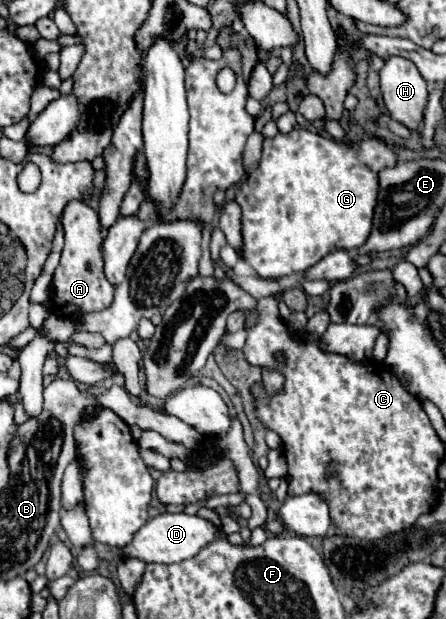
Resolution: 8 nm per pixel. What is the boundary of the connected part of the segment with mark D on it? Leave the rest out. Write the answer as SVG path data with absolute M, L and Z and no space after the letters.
M164 512L164 514L158 514L156 518L148 520L148 524L144 528L140 528L140 532L136 532L136 540L132 540L132 544L128 544L128 548L124 548L122 554L140 558L144 562L172 564L172 562L182 562L182 560L196 556L204 546L212 544L220 536L222 536L220 526L216 526L212 520L200 518L198 514Z

